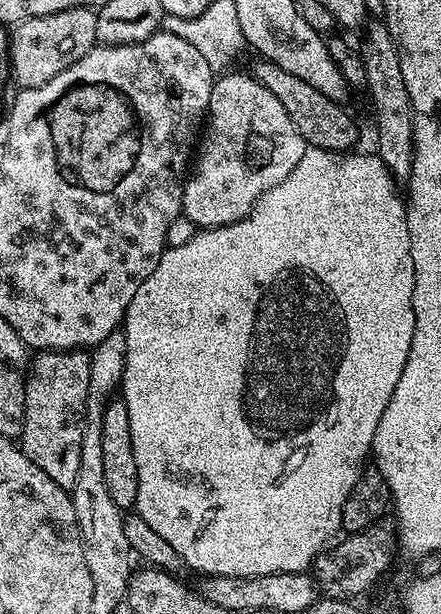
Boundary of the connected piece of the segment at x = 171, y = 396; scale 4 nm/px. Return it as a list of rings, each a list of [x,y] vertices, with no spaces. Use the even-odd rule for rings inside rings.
[[[308,148],[308,149],[305,149],[305,152],[304,152],[304,155],[303,155],[303,156],[302,156],[302,160],[298,160],[298,164],[297,164],[297,165],[296,165],[296,167],[295,167],[295,168],[294,168],[294,172],[290,172],[290,176],[286,176],[286,180],[282,180],[282,184],[278,184],[278,185],[277,185],[277,186],[275,186],[275,187],[274,187],[274,188],[270,188],[270,192],[266,192],[266,193],[265,193],[265,194],[263,194],[263,196],[262,196],[262,197],[261,197],[261,198],[259,198],[259,199],[258,199],[258,200],[257,200],[257,202],[256,202],[256,204],[255,204],[255,206],[253,206],[253,208],[252,208],[252,210],[251,210],[251,211],[250,211],[250,212],[249,212],[249,214],[247,214],[247,216],[246,216],[246,217],[244,217],[244,218],[243,218],[243,219],[242,219],[242,220],[238,220],[238,221],[237,221],[237,222],[235,222],[235,223],[234,223],[234,224],[233,224],[233,226],[213,226],[213,227],[211,227],[211,228],[204,228],[204,229],[201,229],[201,230],[200,230],[200,231],[199,231],[199,232],[197,232],[197,233],[196,233],[196,235],[195,235],[195,236],[193,236],[193,238],[191,238],[191,239],[190,239],[190,240],[186,240],[186,244],[182,244],[182,248],[171,248],[171,249],[169,249],[169,250],[168,250],[168,251],[167,251],[167,252],[166,252],[166,253],[164,253],[164,255],[163,255],[163,256],[162,256],[162,260],[161,260],[161,261],[160,261],[160,263],[159,263],[159,264],[158,264],[158,268],[154,268],[154,272],[153,272],[153,273],[152,273],[152,277],[150,277],[150,278],[147,278],[147,279],[146,279],[146,280],[145,280],[145,281],[144,281],[144,285],[143,285],[143,286],[140,286],[140,287],[139,287],[139,288],[138,288],[138,292],[137,292],[137,293],[136,293],[136,295],[135,295],[135,296],[134,296],[134,300],[130,300],[130,308],[129,308],[129,309],[128,309],[128,316],[127,316],[127,319],[126,319],[126,337],[127,337],[127,340],[128,340],[128,366],[127,366],[127,367],[126,367],[126,368],[125,368],[125,369],[124,369],[124,380],[123,380],[123,383],[122,383],[122,401],[123,401],[123,402],[124,402],[124,403],[125,403],[125,404],[127,404],[127,405],[128,405],[128,412],[129,412],[129,414],[130,414],[130,440],[131,440],[131,441],[132,441],[132,443],[133,443],[133,444],[134,444],[134,464],[138,464],[138,500],[137,500],[137,501],[136,501],[136,504],[135,504],[135,507],[134,507],[134,510],[135,510],[135,513],[138,513],[138,514],[140,514],[140,515],[141,515],[141,516],[142,516],[142,520],[146,520],[146,524],[150,524],[150,528],[154,528],[154,532],[158,532],[158,536],[162,536],[162,540],[166,540],[166,544],[170,544],[170,548],[174,548],[174,552],[178,552],[178,556],[179,556],[179,557],[180,557],[180,560],[181,560],[181,563],[183,563],[183,565],[184,565],[184,566],[185,566],[185,567],[187,567],[187,569],[188,569],[188,566],[189,566],[189,568],[190,568],[190,569],[192,569],[192,570],[197,570],[197,572],[198,572],[198,573],[200,573],[200,576],[211,576],[211,575],[213,575],[213,574],[221,574],[221,575],[222,575],[222,576],[246,576],[246,577],[247,577],[247,578],[249,578],[249,577],[250,577],[250,576],[266,576],[266,575],[267,575],[267,574],[273,574],[273,573],[274,573],[274,572],[304,572],[304,571],[307,571],[307,570],[308,570],[308,569],[309,569],[309,567],[311,567],[311,566],[312,566],[312,565],[313,565],[313,563],[315,563],[315,561],[316,561],[316,559],[317,559],[317,557],[318,557],[318,555],[319,555],[319,554],[320,554],[320,553],[321,553],[321,551],[323,551],[323,550],[324,550],[324,549],[325,549],[325,547],[327,547],[327,546],[328,546],[328,545],[329,545],[329,542],[328,542],[328,537],[330,537],[330,536],[331,536],[331,534],[332,534],[332,533],[334,533],[334,532],[335,532],[335,530],[337,530],[337,531],[339,531],[339,530],[340,530],[340,529],[341,529],[341,525],[340,525],[340,521],[341,521],[341,520],[342,520],[342,504],[346,504],[346,496],[350,496],[350,488],[354,488],[354,480],[358,480],[358,476],[359,476],[359,475],[360,475],[360,472],[361,472],[361,470],[363,470],[363,469],[365,469],[365,466],[366,466],[366,463],[367,463],[367,462],[368,462],[368,461],[369,461],[369,458],[370,458],[370,455],[371,455],[371,453],[372,453],[372,441],[373,441],[373,440],[374,440],[374,432],[375,432],[375,431],[376,431],[376,429],[377,429],[377,428],[378,428],[378,420],[382,420],[382,412],[386,412],[386,404],[390,404],[390,396],[394,396],[394,388],[398,388],[398,380],[399,380],[399,379],[400,379],[400,377],[401,377],[401,376],[402,376],[402,368],[406,368],[406,356],[410,356],[410,340],[411,340],[411,339],[412,339],[412,337],[413,337],[413,336],[414,336],[414,304],[413,304],[413,303],[412,303],[412,297],[413,297],[413,296],[414,296],[414,260],[413,260],[413,259],[412,259],[412,253],[411,253],[411,252],[410,252],[410,232],[409,232],[409,231],[408,231],[408,211],[407,211],[407,209],[406,209],[406,202],[405,202],[405,199],[404,199],[404,198],[403,198],[403,197],[401,197],[401,195],[400,195],[400,198],[399,198],[399,196],[398,196],[398,195],[396,195],[396,189],[398,189],[398,186],[397,186],[397,183],[396,183],[396,182],[395,182],[395,181],[394,181],[394,179],[393,179],[393,176],[392,176],[392,173],[390,173],[390,171],[389,171],[389,170],[388,170],[388,169],[387,169],[387,168],[386,168],[386,164],[382,164],[382,160],[381,160],[381,159],[380,159],[380,157],[378,157],[378,156],[377,156],[377,155],[376,155],[376,154],[375,154],[375,153],[372,153],[372,154],[356,154],[356,153],[357,153],[357,152],[348,152],[348,153],[345,153],[345,154],[344,154],[344,155],[343,155],[343,156],[341,156],[341,155],[340,155],[340,154],[339,154],[339,153],[336,153],[336,152],[333,152],[333,151],[331,151],[331,150],[317,150],[317,149],[315,149],[315,148]],[[292,382],[324,382],[324,386],[322,386],[322,390],[296,390],[296,394],[324,394],[324,402],[316,402],[316,410],[308,410],[308,418],[300,418],[300,410],[292,410],[292,386],[294,386],[294,384],[292,384]]]

